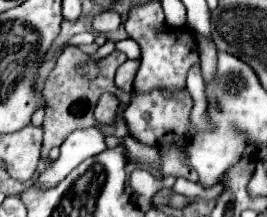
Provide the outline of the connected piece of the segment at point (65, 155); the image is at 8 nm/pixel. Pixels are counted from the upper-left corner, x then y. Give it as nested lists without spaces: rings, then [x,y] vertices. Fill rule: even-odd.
[[[86,128],[76,130],[68,136],[68,140],[60,146],[60,156],[52,164],[52,168],[44,170],[38,178],[38,186],[54,186],[60,180],[64,180],[82,160],[106,150],[104,136],[98,128]]]

